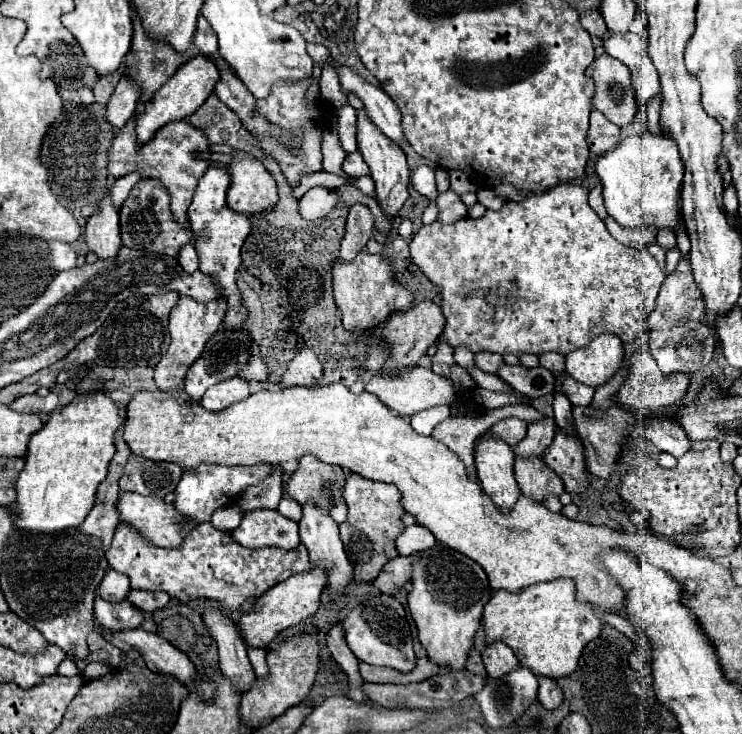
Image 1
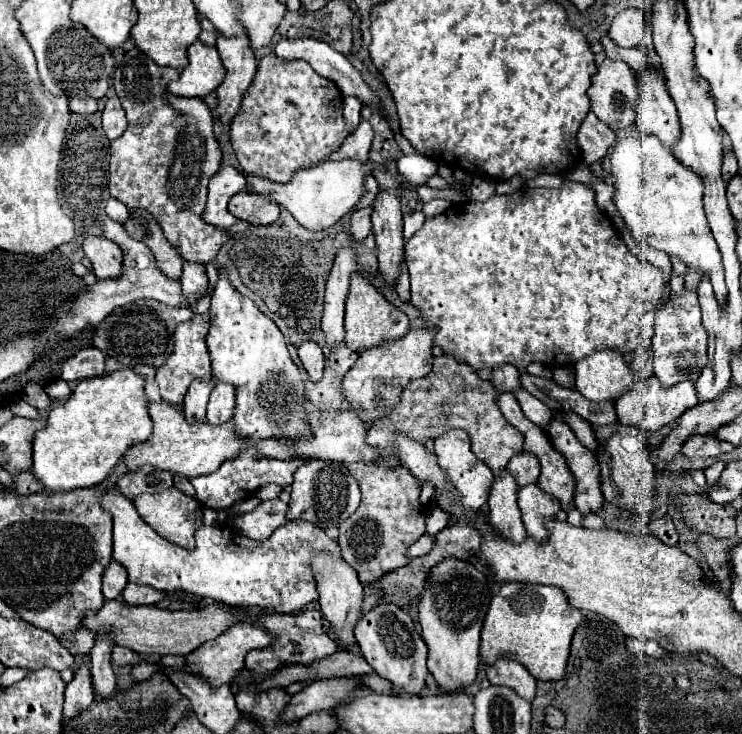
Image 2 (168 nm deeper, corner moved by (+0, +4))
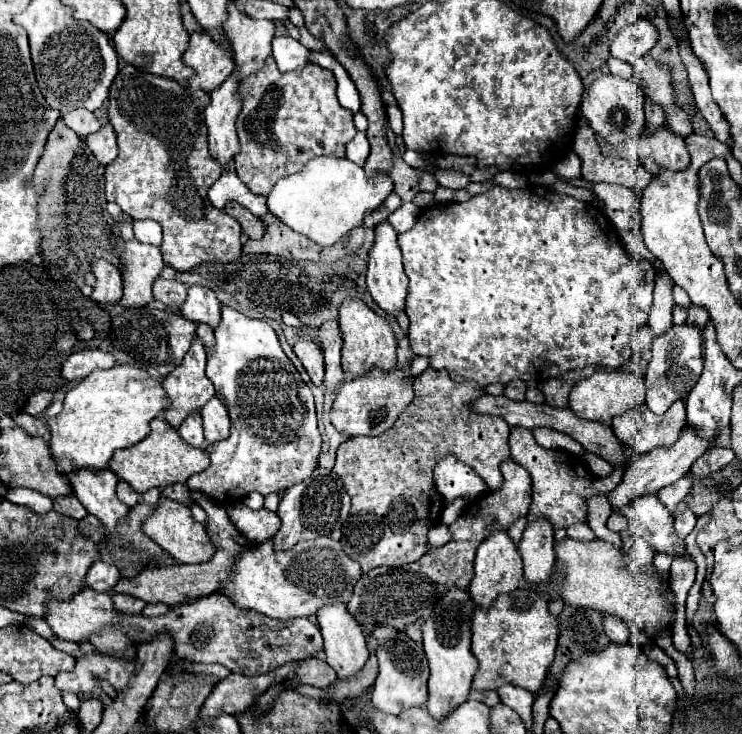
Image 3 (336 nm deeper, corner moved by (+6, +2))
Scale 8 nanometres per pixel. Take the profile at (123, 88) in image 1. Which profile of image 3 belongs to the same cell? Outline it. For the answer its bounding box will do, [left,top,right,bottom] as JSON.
[87,122,119,166]

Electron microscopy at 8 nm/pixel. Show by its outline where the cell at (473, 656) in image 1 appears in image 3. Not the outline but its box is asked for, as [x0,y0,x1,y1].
[474,690,501,707]

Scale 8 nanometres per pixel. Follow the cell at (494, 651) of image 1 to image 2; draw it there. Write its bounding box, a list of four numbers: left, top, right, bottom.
[485,656,537,700]

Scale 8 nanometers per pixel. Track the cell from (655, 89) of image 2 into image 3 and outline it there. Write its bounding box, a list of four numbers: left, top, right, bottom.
[637,124,691,176]

